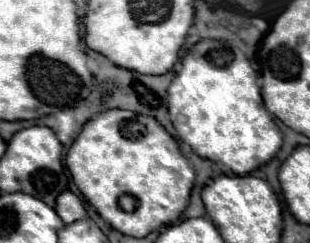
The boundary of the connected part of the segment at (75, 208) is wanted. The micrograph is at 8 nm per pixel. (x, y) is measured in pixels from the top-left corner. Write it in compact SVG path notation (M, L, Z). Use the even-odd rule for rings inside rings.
M70 190L62 192L56 198L56 214L62 218L64 224L72 224L76 220L86 218L86 210L84 210L80 198L76 194L72 194Z

